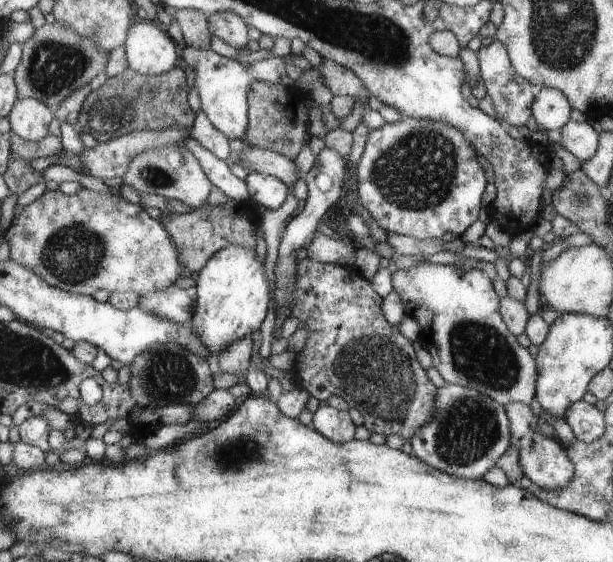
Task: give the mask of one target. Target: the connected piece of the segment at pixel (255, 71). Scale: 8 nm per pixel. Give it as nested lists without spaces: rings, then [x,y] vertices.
[[[186,45],[181,53],[183,63],[195,72],[195,86],[204,112],[214,127],[229,140],[243,139],[249,124],[248,95],[252,82],[266,80],[269,83],[280,82],[280,75],[286,74],[282,58],[267,58],[252,64],[242,64],[232,58],[219,55],[213,50],[205,50]]]

